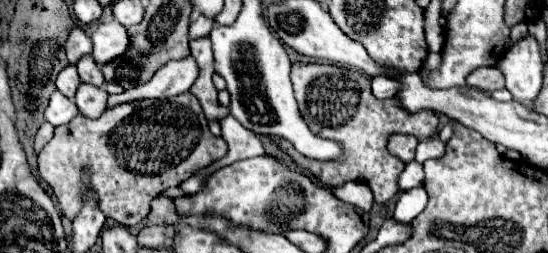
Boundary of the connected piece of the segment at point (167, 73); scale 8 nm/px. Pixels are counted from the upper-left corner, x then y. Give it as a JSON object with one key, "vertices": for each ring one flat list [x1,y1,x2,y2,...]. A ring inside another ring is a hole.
{"vertices":[[187,56,183,60,169,60,165,66,161,66,161,70,155,72,155,76,147,84,133,86,129,90,123,90,121,94,111,94,107,100,107,108,135,100,159,100,179,96,183,92,189,92,195,78,197,64,193,56]]}

